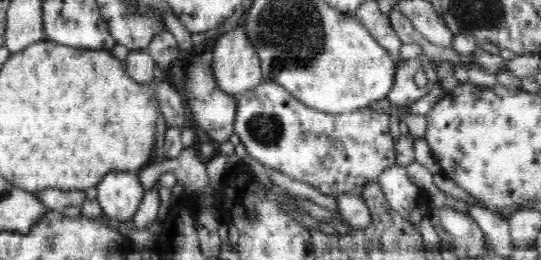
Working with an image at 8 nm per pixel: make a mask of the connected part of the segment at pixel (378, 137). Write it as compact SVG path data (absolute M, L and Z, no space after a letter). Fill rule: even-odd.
M265 82L236 96L237 114L233 132L240 138L246 151L266 167L271 167L293 180L311 185L323 194L352 194L360 196L367 182L378 182L385 168L396 164L395 140L389 133L390 116L380 110L363 108L344 114L317 111L295 99L277 82Z

